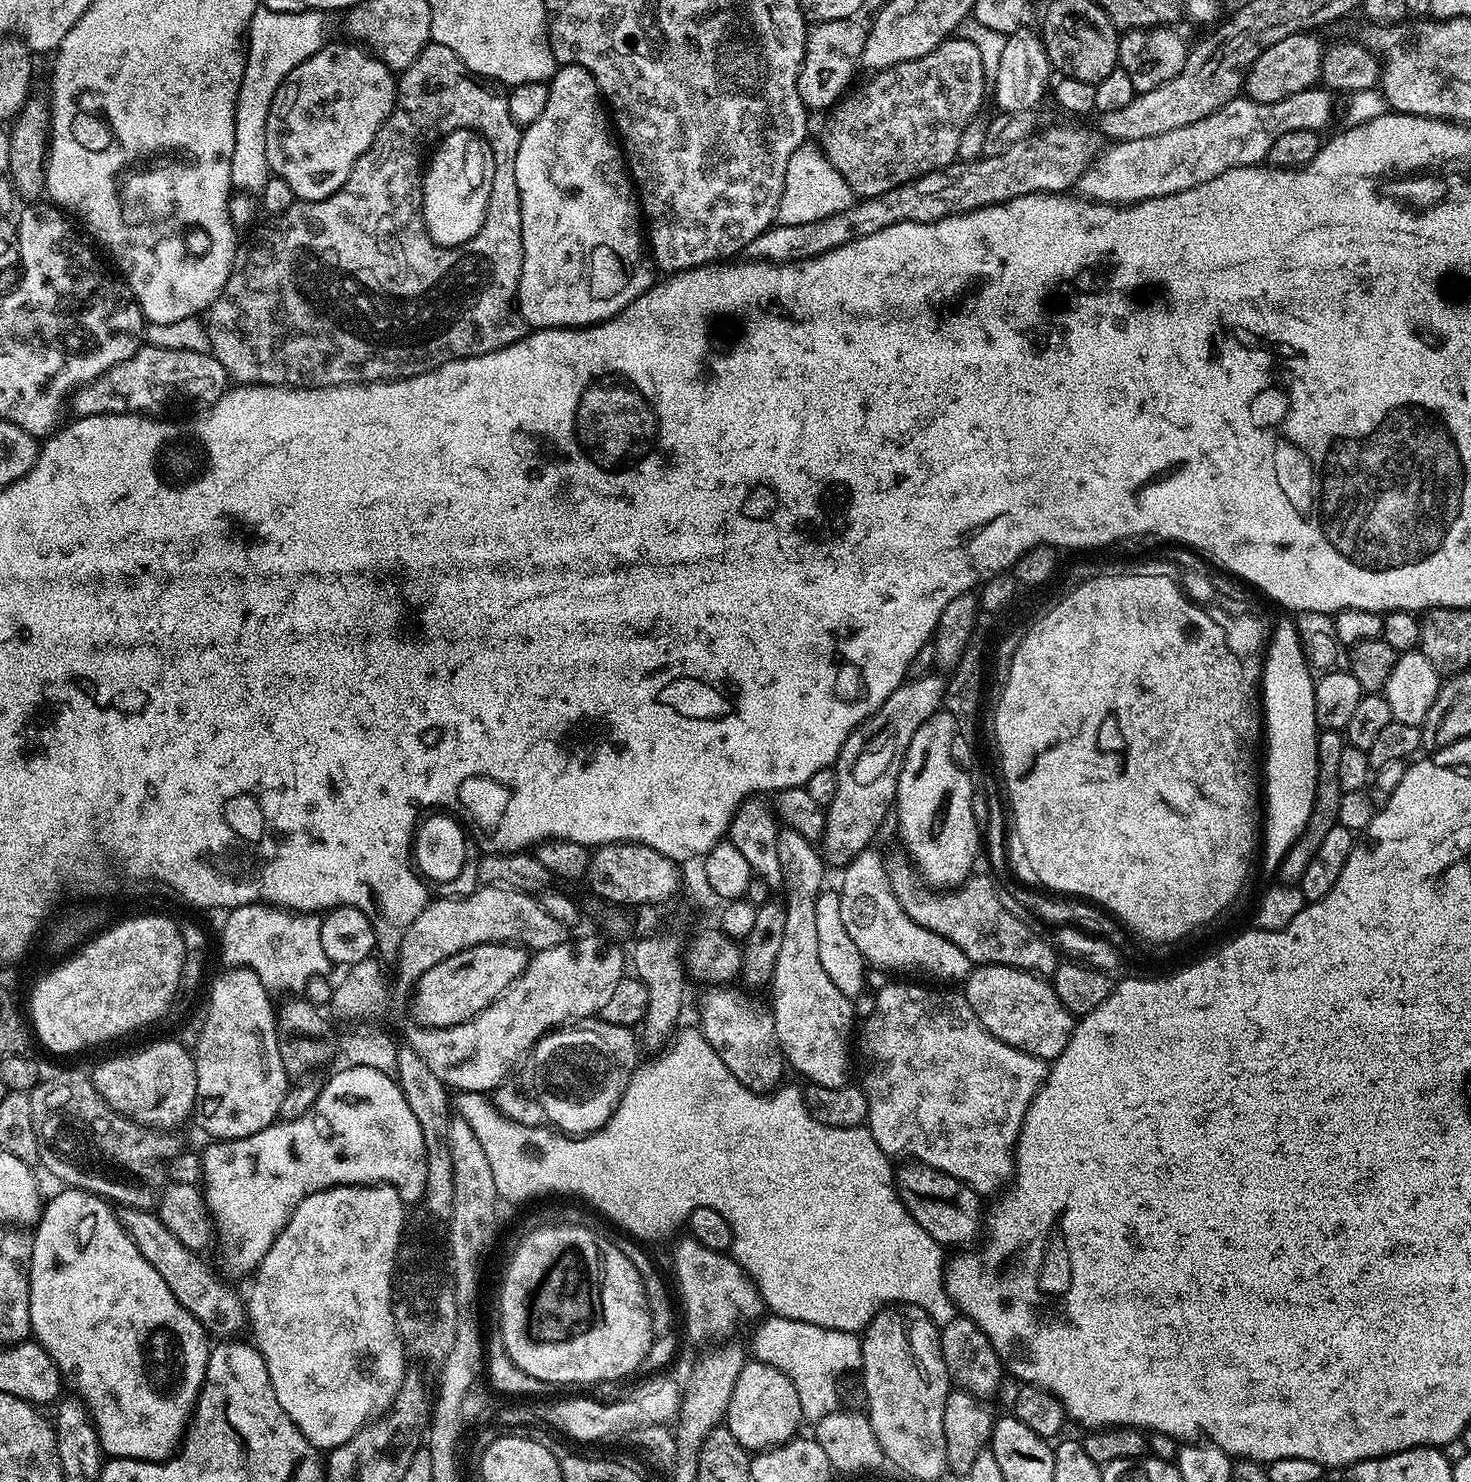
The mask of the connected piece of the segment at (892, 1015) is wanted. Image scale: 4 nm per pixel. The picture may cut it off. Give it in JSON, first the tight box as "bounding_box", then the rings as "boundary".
{"bounding_box":[858,982,1049,1198],"boundary":[[[889,982],[884,989],[877,991],[875,993],[876,1009],[874,1010],[874,1014],[870,1014],[870,1018],[863,1021],[862,1027],[858,1032],[858,1046],[860,1042],[860,1052],[858,1048],[858,1056],[860,1054],[861,1058],[864,1059],[864,1081],[862,1081],[862,1087],[864,1093],[866,1094],[866,1098],[868,1099],[868,1119],[866,1121],[866,1127],[868,1131],[871,1132],[872,1137],[874,1138],[874,1142],[878,1142],[878,1146],[888,1157],[897,1158],[896,1156],[900,1155],[913,1156],[913,1158],[916,1159],[913,1161],[919,1162],[921,1165],[927,1166],[929,1168],[936,1168],[940,1172],[946,1173],[948,1176],[958,1178],[964,1184],[971,1186],[973,1192],[978,1192],[980,1193],[981,1197],[988,1198],[988,1195],[990,1195],[991,1192],[996,1192],[999,1190],[999,1188],[1002,1188],[1002,1190],[1007,1189],[1009,1187],[1010,1181],[1013,1179],[1014,1173],[1016,1171],[1016,1157],[1014,1153],[1020,1138],[1020,1128],[1024,1124],[1024,1119],[1028,1113],[1028,1107],[1030,1107],[1032,1104],[1032,1100],[1038,1095],[1038,1093],[1040,1093],[1040,1087],[1043,1086],[1044,1081],[1049,1079],[1049,1065],[1045,1063],[1045,1061],[1041,1060],[1038,1056],[1031,1056],[1030,1054],[1026,1054],[1022,1050],[1018,1050],[1014,1046],[1010,1046],[1006,1042],[1002,1042],[998,1038],[994,1038],[994,1034],[990,1034],[990,1030],[986,1030],[986,1026],[982,1026],[982,1022],[978,1022],[978,1014],[974,1014],[974,1010],[970,1010],[970,1002],[959,991],[935,992],[935,987],[924,986],[928,988],[919,988],[919,986],[916,985],[919,983],[910,983],[914,984],[895,984],[895,982]]]}

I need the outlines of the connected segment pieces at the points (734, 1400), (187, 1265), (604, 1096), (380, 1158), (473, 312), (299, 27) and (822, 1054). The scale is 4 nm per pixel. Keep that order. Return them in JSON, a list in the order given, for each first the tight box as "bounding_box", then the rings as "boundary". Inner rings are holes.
[{"bounding_box":[726,1358,804,1450],"boundary":[[[755,1358],[749,1359],[734,1382],[734,1394],[728,1403],[726,1427],[743,1448],[767,1450],[785,1444],[799,1433],[804,1420],[804,1411],[794,1390],[794,1382],[782,1370]]]},{"bounding_box":[122,1208,246,1338],"boundary":[[[134,1208],[125,1211],[122,1216],[124,1228],[132,1236],[134,1246],[158,1270],[162,1276],[162,1282],[165,1288],[178,1298],[178,1302],[194,1318],[200,1320],[204,1331],[216,1338],[232,1338],[235,1332],[240,1332],[246,1328],[246,1304],[232,1288],[227,1288],[222,1281],[216,1277],[216,1272],[203,1259],[205,1258],[199,1252],[192,1252],[170,1230],[161,1222],[159,1215],[155,1211]]]},{"bounding_box":[490,1024,638,1136],"boundary":[[[613,1024],[596,1029],[584,1027],[588,1026],[564,1026],[545,1034],[537,1042],[523,1067],[491,1093],[490,1100],[500,1115],[531,1128],[558,1129],[572,1136],[595,1133],[611,1119],[613,1109],[638,1067],[637,1033],[631,1028],[619,1028]]]},{"bounding_box":[202,1066,426,1265],"boundary":[[[344,1066],[341,1072],[336,1072],[332,1077],[324,1080],[322,1094],[314,1102],[314,1106],[302,1118],[293,1120],[277,1119],[275,1124],[266,1126],[258,1130],[258,1134],[250,1134],[241,1140],[221,1140],[212,1142],[208,1149],[203,1149],[202,1166],[204,1169],[203,1191],[209,1209],[214,1215],[218,1228],[225,1232],[232,1239],[234,1247],[240,1251],[240,1260],[244,1264],[259,1265],[260,1260],[274,1246],[278,1234],[288,1225],[288,1219],[294,1214],[294,1210],[310,1194],[321,1192],[327,1188],[334,1188],[342,1184],[358,1184],[367,1186],[369,1184],[388,1184],[396,1189],[397,1194],[403,1198],[405,1205],[412,1206],[425,1199],[426,1190],[426,1142],[422,1142],[422,1126],[418,1126],[418,1118],[414,1118],[414,1113],[410,1111],[410,1106],[406,1106],[406,1098],[402,1094],[400,1085],[389,1073],[382,1070],[370,1070],[370,1066]]]},{"bounding_box":[206,43,526,388],"boundary":[[[429,43],[422,50],[422,54],[418,54],[418,58],[409,68],[403,69],[399,73],[398,83],[396,86],[396,105],[392,107],[392,113],[386,118],[384,125],[378,130],[378,134],[374,138],[374,142],[370,146],[370,150],[366,150],[366,154],[362,154],[358,158],[358,162],[354,162],[354,166],[350,170],[350,178],[346,178],[346,182],[334,194],[330,194],[321,200],[296,200],[288,210],[275,218],[265,219],[266,222],[261,228],[253,227],[247,233],[248,237],[243,237],[242,243],[236,249],[236,257],[232,263],[230,270],[230,278],[226,282],[223,294],[212,303],[211,308],[206,313],[206,323],[208,325],[208,333],[210,334],[210,346],[212,347],[212,355],[218,358],[218,362],[222,362],[222,366],[228,372],[229,377],[237,385],[245,384],[272,384],[275,388],[333,388],[334,386],[342,386],[343,384],[375,384],[377,382],[387,382],[390,380],[405,380],[411,376],[417,376],[423,372],[434,370],[438,366],[442,366],[451,360],[461,360],[462,358],[474,358],[482,354],[490,354],[494,350],[502,350],[506,346],[510,346],[514,342],[518,342],[526,334],[526,325],[520,316],[520,309],[516,302],[516,291],[520,285],[520,275],[522,274],[522,218],[520,217],[520,195],[518,194],[518,182],[514,174],[514,162],[518,158],[518,146],[520,145],[520,137],[522,135],[521,125],[514,122],[514,118],[510,118],[510,106],[508,105],[507,95],[495,83],[489,82],[483,76],[475,76],[469,68],[467,68],[458,58],[458,54],[454,54],[454,50],[450,50],[450,46],[442,46],[441,44]],[[459,128],[470,128],[474,132],[480,133],[488,139],[489,146],[492,147],[494,154],[494,182],[490,190],[490,202],[486,206],[486,218],[482,222],[482,226],[478,230],[478,234],[474,238],[470,238],[466,242],[462,242],[453,248],[443,248],[440,244],[434,243],[428,233],[428,227],[424,221],[424,173],[426,171],[426,157],[435,149],[437,143],[449,136],[452,132],[457,132]]]},{"bounding_box":[230,7,333,194],"boundary":[[[259,7],[248,24],[246,33],[246,55],[244,57],[244,73],[242,86],[236,99],[236,117],[234,118],[234,158],[230,158],[230,178],[232,187],[248,194],[260,194],[270,177],[266,162],[266,130],[270,106],[274,102],[274,94],[278,94],[278,86],[294,70],[294,66],[302,66],[306,58],[318,54],[324,45],[333,39],[331,11],[323,8],[311,8],[305,12],[275,12],[266,7]]]},{"bounding_box":[770,827,856,1089],"boundary":[[[779,827],[778,862],[782,868],[781,887],[786,904],[785,932],[770,981],[770,1007],[775,1018],[775,1034],[787,1065],[806,1076],[809,1083],[827,1089],[843,1088],[848,1083],[854,1054],[850,1044],[856,1030],[853,999],[842,994],[827,976],[818,953],[816,902],[824,888],[825,861],[817,847],[792,827]]]}]

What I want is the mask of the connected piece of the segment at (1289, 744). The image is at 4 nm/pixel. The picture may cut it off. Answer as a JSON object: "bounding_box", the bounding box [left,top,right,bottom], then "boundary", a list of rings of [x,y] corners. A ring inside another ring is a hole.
{"bounding_box":[1261,617,1317,876],"boundary":[[[1289,617],[1280,619],[1273,627],[1272,637],[1266,649],[1264,674],[1261,679],[1262,711],[1264,734],[1268,738],[1266,754],[1266,820],[1264,822],[1264,864],[1262,872],[1274,876],[1284,860],[1290,846],[1305,830],[1306,822],[1312,813],[1313,798],[1316,793],[1317,778],[1317,735],[1316,715],[1314,714],[1314,676],[1305,661],[1298,638],[1295,621]]]}

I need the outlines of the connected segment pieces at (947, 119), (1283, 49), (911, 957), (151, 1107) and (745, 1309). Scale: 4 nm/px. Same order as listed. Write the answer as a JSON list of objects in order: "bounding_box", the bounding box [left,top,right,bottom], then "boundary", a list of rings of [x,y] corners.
[{"bounding_box":[822,38,986,198],"boundary":[[[963,38],[943,40],[930,54],[926,54],[922,58],[914,58],[910,62],[902,62],[898,66],[884,68],[881,72],[875,73],[871,79],[872,81],[857,96],[850,97],[851,95],[849,95],[847,97],[848,102],[839,110],[833,124],[829,126],[824,145],[822,145],[822,151],[827,156],[828,161],[836,167],[838,174],[842,174],[842,178],[846,178],[853,194],[860,198],[881,196],[898,186],[908,184],[910,181],[917,180],[920,176],[925,176],[931,172],[938,172],[941,168],[946,168],[953,163],[957,159],[956,151],[960,148],[960,139],[963,138],[968,123],[975,118],[976,111],[979,110],[980,103],[984,100],[984,83],[986,83],[982,57],[978,54],[978,46],[974,46],[974,42]]]},{"bounding_box":[1243,32,1325,102],"boundary":[[[1312,32],[1290,34],[1282,42],[1274,42],[1250,66],[1248,79],[1244,82],[1243,91],[1247,99],[1254,102],[1282,102],[1290,94],[1298,94],[1307,88],[1315,88],[1321,83],[1320,71],[1324,62],[1325,45],[1320,45],[1319,35]]]},{"bounding_box":[838,848,974,984],"boundary":[[[871,848],[856,855],[843,869],[842,886],[838,891],[841,917],[848,935],[865,961],[873,967],[891,973],[912,974],[914,978],[922,976],[928,979],[925,981],[936,984],[952,981],[963,983],[974,967],[972,961],[949,939],[918,926],[902,910],[894,898],[884,861],[883,855]]]},{"bounding_box":[90,1038,197,1130],"boundary":[[[176,1038],[160,1040],[141,1052],[130,1053],[129,1056],[112,1056],[109,1060],[102,1061],[96,1069],[91,1069],[90,1075],[93,1086],[111,1108],[138,1124],[145,1124],[147,1128],[172,1130],[175,1124],[182,1123],[188,1115],[191,1117],[197,1107],[196,1062],[193,1053],[180,1045]]]},{"bounding_box":[672,1234,765,1343],"boundary":[[[691,1234],[677,1242],[672,1252],[672,1268],[676,1271],[676,1284],[684,1303],[684,1324],[694,1343],[728,1340],[739,1330],[743,1320],[759,1321],[765,1315],[764,1299],[740,1263],[731,1255],[706,1250]]]}]

